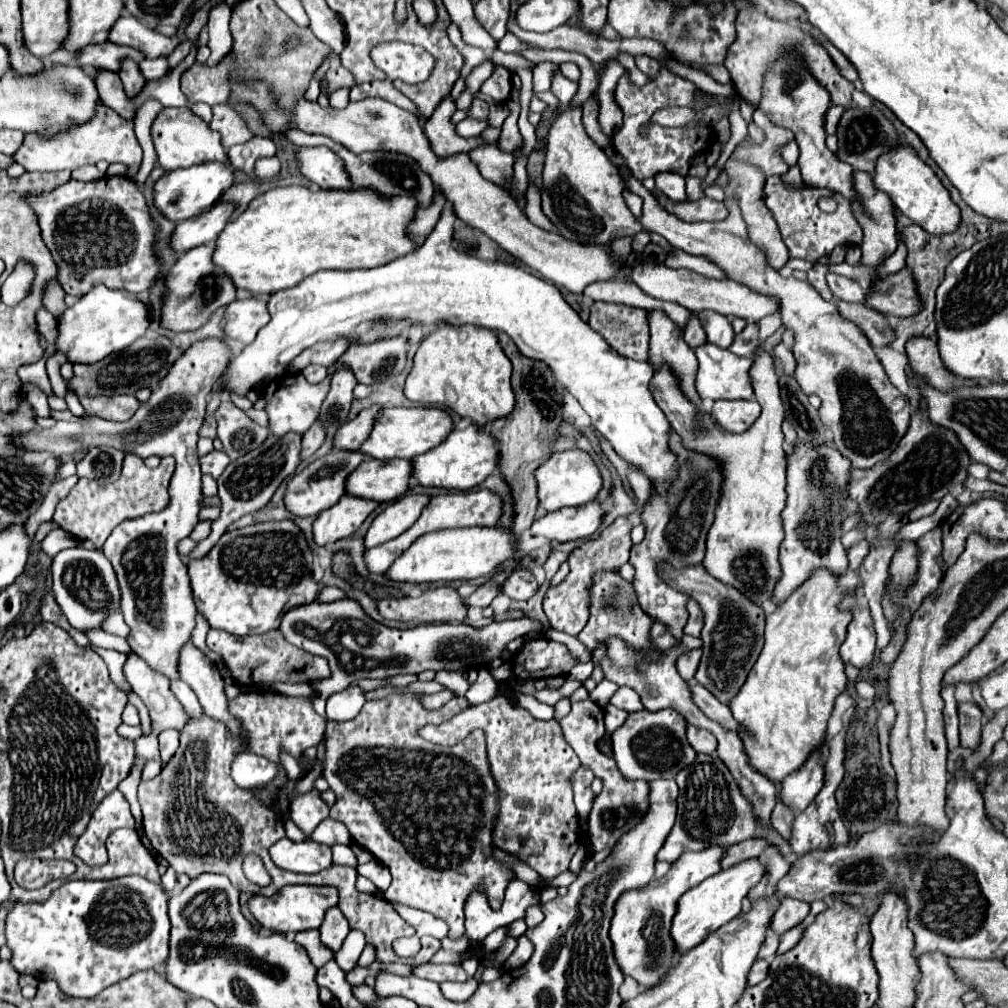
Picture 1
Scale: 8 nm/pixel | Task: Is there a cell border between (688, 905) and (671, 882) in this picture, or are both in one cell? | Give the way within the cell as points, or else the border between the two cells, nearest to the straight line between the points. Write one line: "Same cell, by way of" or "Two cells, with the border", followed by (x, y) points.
Two cells, with the border (681, 954), (676, 953), (675, 943), (670, 933), (673, 918), (677, 913), (678, 901), (686, 891), (699, 885), (704, 879), (719, 873), (722, 869)

